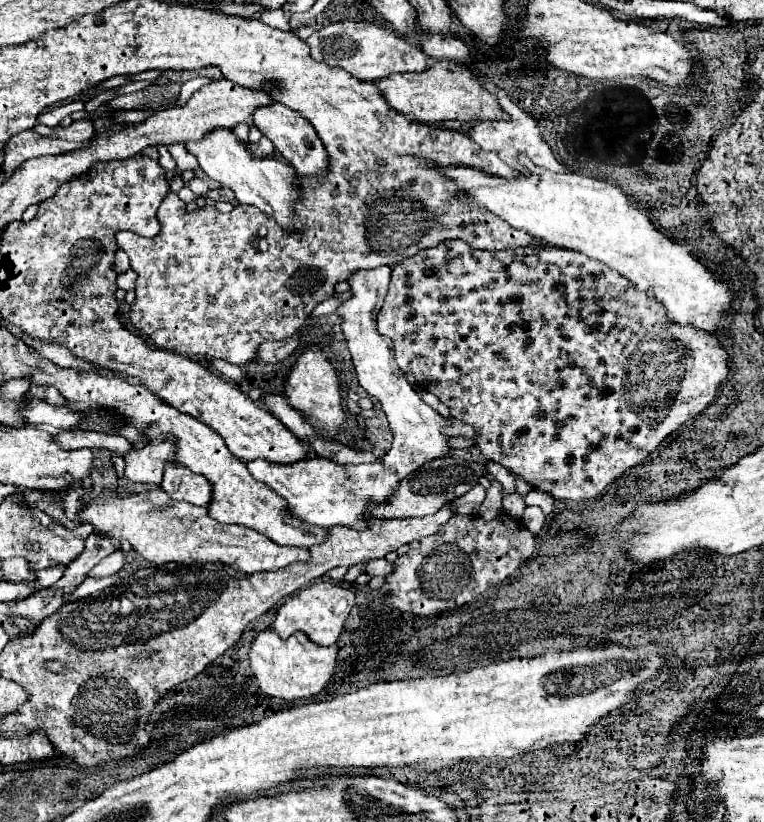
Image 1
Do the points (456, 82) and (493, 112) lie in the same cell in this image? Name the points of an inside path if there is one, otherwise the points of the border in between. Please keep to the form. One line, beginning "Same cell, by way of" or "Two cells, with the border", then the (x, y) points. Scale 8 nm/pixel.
Same cell, by way of (471, 87), (477, 113)

